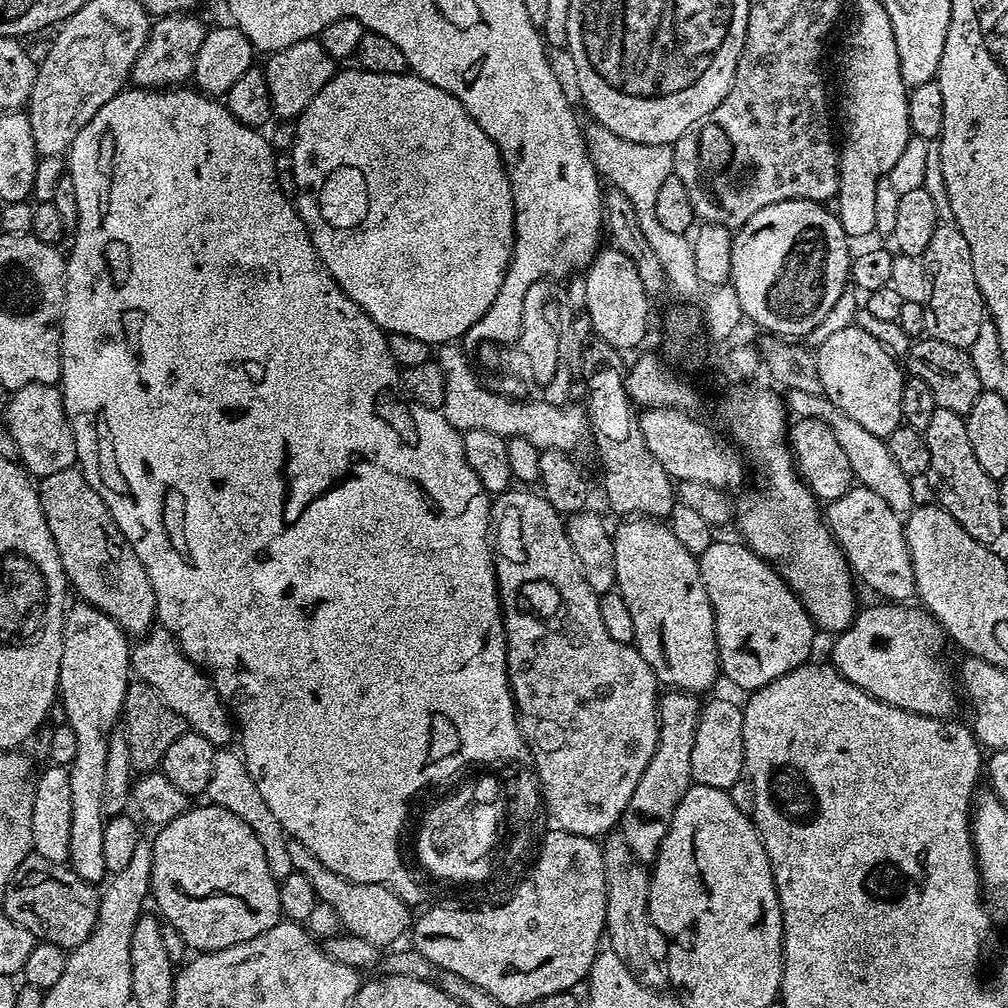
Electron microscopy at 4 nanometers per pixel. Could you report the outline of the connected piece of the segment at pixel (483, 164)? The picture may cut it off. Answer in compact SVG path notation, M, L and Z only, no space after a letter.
M348 66L314 94L314 102L306 106L304 113L295 117L296 137L290 155L294 158L296 194L294 203L308 237L314 242L316 253L334 278L334 282L373 320L385 333L410 334L422 338L422 342L439 346L459 341L490 310L490 302L498 298L502 278L512 257L516 241L514 230L514 198L498 146L490 142L486 130L470 118L470 114L446 90L426 82L415 74L374 74L359 66Z

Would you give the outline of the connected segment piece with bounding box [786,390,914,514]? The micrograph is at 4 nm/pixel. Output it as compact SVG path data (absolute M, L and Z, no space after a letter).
M787 390L786 408L793 417L802 420L814 418L826 422L826 426L830 426L830 430L834 430L834 438L838 438L838 446L842 446L842 450L850 462L853 477L863 487L874 490L874 494L880 495L894 511L901 514L912 511L914 507L914 501L912 501L913 481L898 467L898 462L894 462L894 458L890 458L888 441L885 437L870 434L870 430L862 430L862 426L858 426L858 422L854 422L854 418L850 418L850 414L842 414L842 410L838 410L838 406L834 406L834 402L827 400L824 395L815 396L806 394L802 390Z

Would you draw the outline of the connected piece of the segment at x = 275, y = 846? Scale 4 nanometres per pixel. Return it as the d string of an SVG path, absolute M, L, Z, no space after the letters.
M228 746L216 748L214 754L214 770L210 770L210 782L206 793L207 799L213 804L221 805L226 810L238 814L254 834L258 834L258 842L262 842L262 854L266 854L266 866L270 866L270 874L279 882L293 871L289 852L286 851L288 836L284 828L270 814L270 806L266 806L266 801L262 798L262 793L258 791L258 786L254 786L254 778L250 778L250 770L246 770L246 762L239 751Z

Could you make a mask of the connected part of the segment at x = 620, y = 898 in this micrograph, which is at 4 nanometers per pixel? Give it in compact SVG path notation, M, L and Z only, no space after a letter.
M608 834L602 840L602 858L606 870L606 940L618 958L636 976L638 982L648 988L663 989L668 984L668 974L663 963L654 957L661 955L661 937L658 935L651 918L648 916L648 891L650 872L645 865L634 858L626 838L619 834Z

